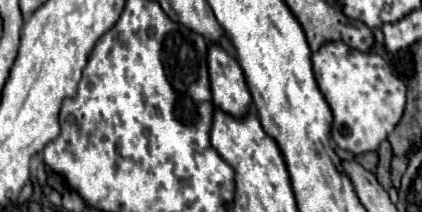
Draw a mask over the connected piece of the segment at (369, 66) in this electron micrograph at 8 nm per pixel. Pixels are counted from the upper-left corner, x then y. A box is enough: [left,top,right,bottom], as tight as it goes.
[313,42,405,154]

